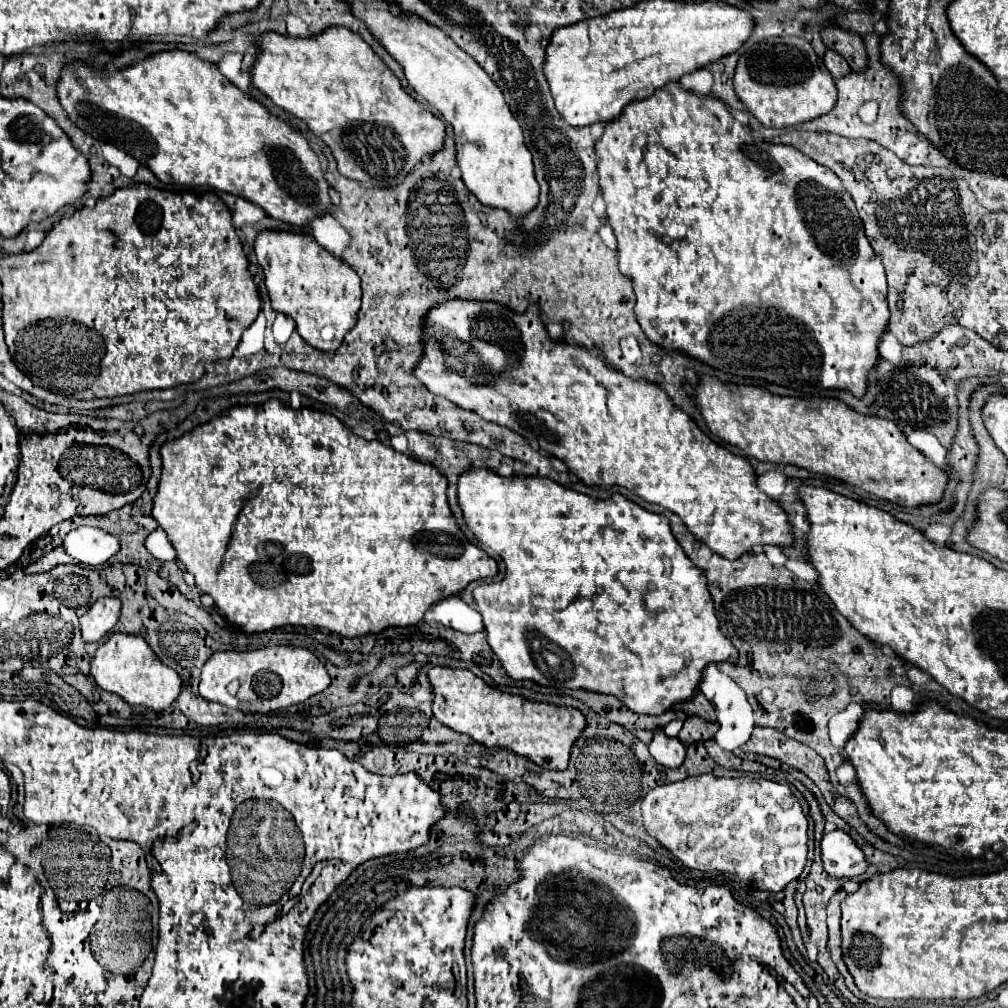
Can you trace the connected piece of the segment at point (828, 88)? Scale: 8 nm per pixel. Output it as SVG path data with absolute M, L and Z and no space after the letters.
M773 36L747 48L739 56L735 70L735 92L745 108L767 128L803 124L831 112L837 104L837 88L831 72L813 46L799 36Z

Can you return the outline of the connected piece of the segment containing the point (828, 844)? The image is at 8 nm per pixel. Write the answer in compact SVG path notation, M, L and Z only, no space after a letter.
M833 830L821 840L825 872L833 878L855 878L867 870L867 860L857 842L843 830Z

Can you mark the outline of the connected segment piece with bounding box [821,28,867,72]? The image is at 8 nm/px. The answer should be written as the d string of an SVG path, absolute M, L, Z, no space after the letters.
M827 28L821 32L821 36L823 36L823 42L827 44L827 48L833 48L837 54L841 54L847 60L851 70L861 72L865 68L867 52L865 52L865 44L863 44L861 36L843 32L839 28Z

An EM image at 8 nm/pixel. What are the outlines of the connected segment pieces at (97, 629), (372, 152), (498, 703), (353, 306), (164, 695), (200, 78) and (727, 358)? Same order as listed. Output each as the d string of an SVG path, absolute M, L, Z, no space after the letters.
M99 598L81 616L81 634L85 642L99 642L119 620L121 602L119 598Z
M333 26L311 38L291 38L267 32L259 40L261 54L253 66L253 86L273 100L285 112L303 120L333 152L339 172L361 184L397 186L423 156L443 150L445 124L433 112L413 100L401 86L399 78L373 52L373 48L345 26Z
M435 666L429 670L429 680L435 696L433 714L441 724L471 736L487 748L505 748L541 768L565 770L569 766L571 748L587 726L585 716L575 708L531 702L515 694L499 692L469 670Z
M261 232L255 240L255 254L265 272L271 306L295 320L299 336L313 348L333 352L345 334L355 326L361 308L361 280L339 258L319 246L309 234Z
M111 634L91 658L91 676L107 692L119 694L131 706L145 706L151 710L165 710L177 700L181 690L179 674L165 666L141 636Z
M183 50L161 52L123 70L99 72L83 62L73 62L65 66L57 92L71 122L89 136L125 150L165 184L191 188L209 186L217 192L245 198L261 206L271 218L297 228L305 228L313 218L331 214L333 210L329 196L331 186L325 180L319 154L313 152L307 138L233 86L215 64L205 62L195 54Z
M675 82L671 88L657 90L647 100L631 102L623 114L605 128L595 150L599 154L597 172L603 200L607 204L607 220L617 236L619 270L633 282L637 296L635 320L653 344L661 346L665 352L683 352L689 358L739 378L763 380L779 386L803 386L809 392L847 390L857 398L865 394L869 372L879 360L879 338L885 334L889 324L887 278L881 258L875 256L865 236L853 198L845 194L841 180L829 168L817 164L791 146L755 140L749 126L739 124L721 100L711 96L699 98L693 92L685 92Z

